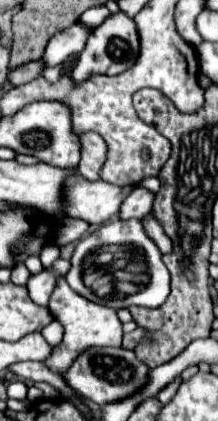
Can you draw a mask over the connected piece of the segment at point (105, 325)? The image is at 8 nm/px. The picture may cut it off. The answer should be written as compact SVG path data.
M60 279L52 299L50 299L50 311L54 315L56 321L62 323L64 327L64 339L58 347L54 347L52 355L44 361L48 369L62 373L70 367L70 363L86 349L86 347L102 347L102 345L110 345L110 347L120 347L122 345L122 323L116 315L116 309L110 309L106 305L96 305L84 297L80 297L76 291L72 291L66 283L66 279Z

